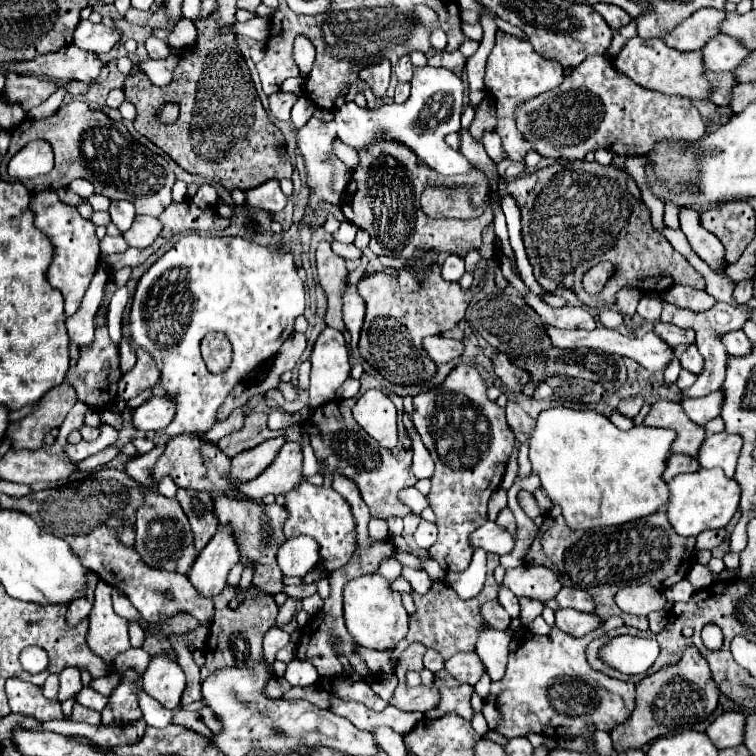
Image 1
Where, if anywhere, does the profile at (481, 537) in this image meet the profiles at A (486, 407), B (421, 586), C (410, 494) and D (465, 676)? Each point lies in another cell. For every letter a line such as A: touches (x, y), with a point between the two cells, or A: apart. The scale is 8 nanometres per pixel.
A: touches (472, 532)
B: apart
C: apart
D: apart

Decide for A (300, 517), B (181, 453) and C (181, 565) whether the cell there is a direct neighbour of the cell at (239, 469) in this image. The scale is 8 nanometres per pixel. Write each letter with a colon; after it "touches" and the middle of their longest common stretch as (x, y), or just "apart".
A: apart
B: touches (227, 471)
C: apart

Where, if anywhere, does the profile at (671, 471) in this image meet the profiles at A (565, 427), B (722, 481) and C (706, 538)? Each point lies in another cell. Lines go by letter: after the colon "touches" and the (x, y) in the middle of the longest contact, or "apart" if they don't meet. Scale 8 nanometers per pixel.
A: touches (664, 469)
B: touches (684, 472)
C: apart

